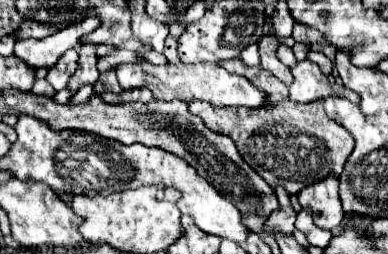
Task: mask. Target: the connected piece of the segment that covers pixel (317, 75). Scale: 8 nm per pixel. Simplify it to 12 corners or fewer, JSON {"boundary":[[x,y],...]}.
{"boundary":[[311,60],[291,66],[289,100],[307,102],[333,94],[329,78]]}

